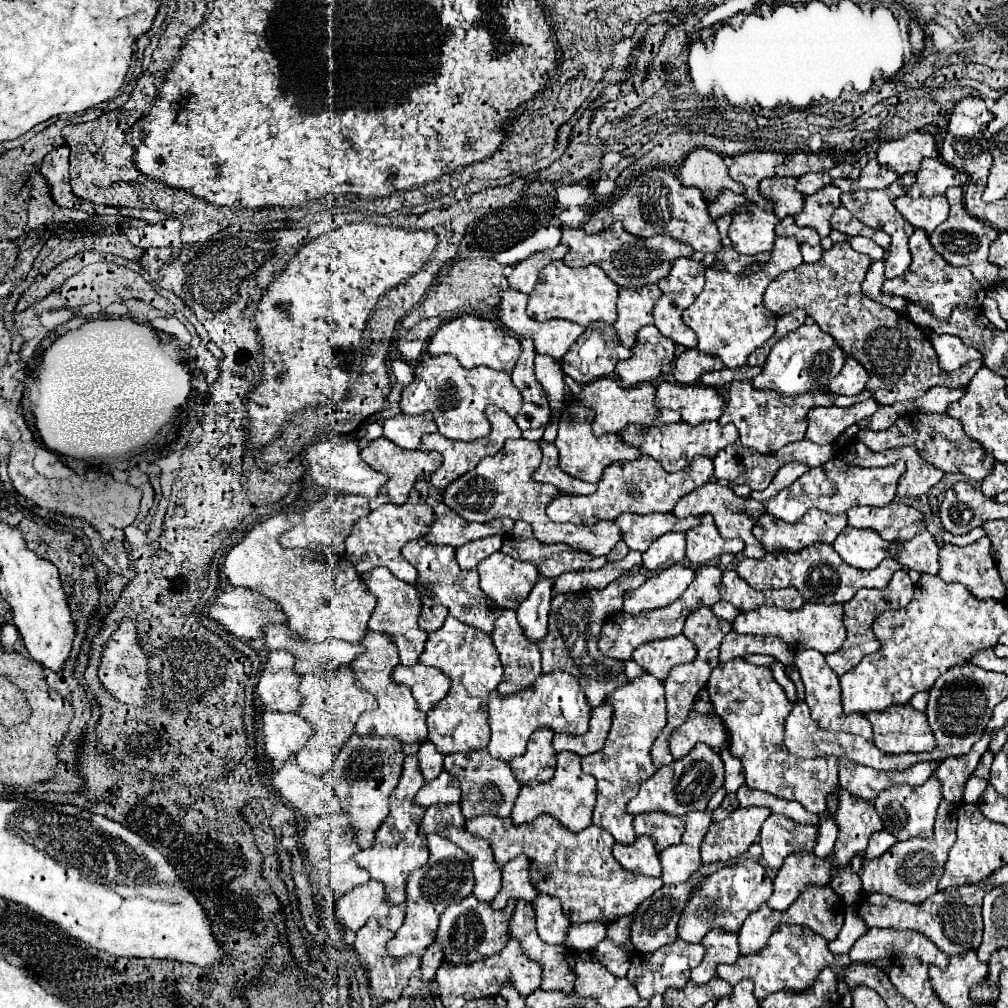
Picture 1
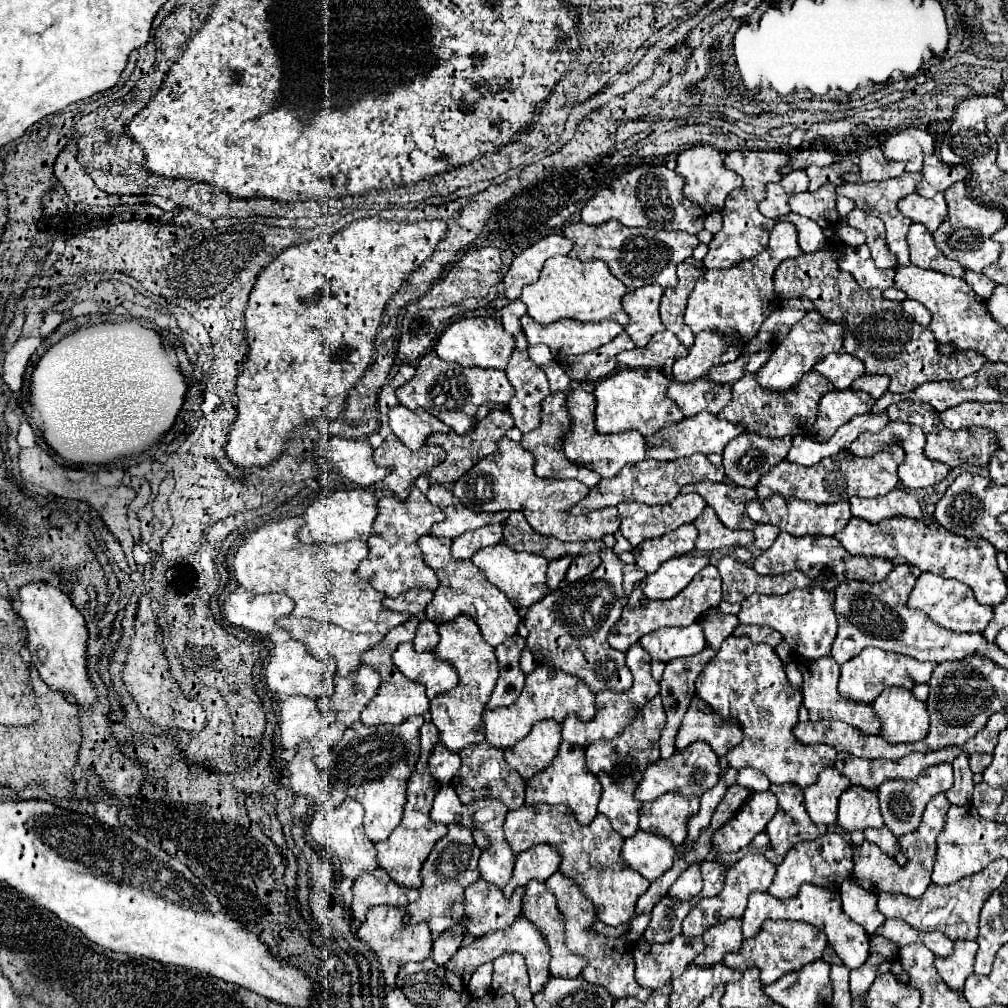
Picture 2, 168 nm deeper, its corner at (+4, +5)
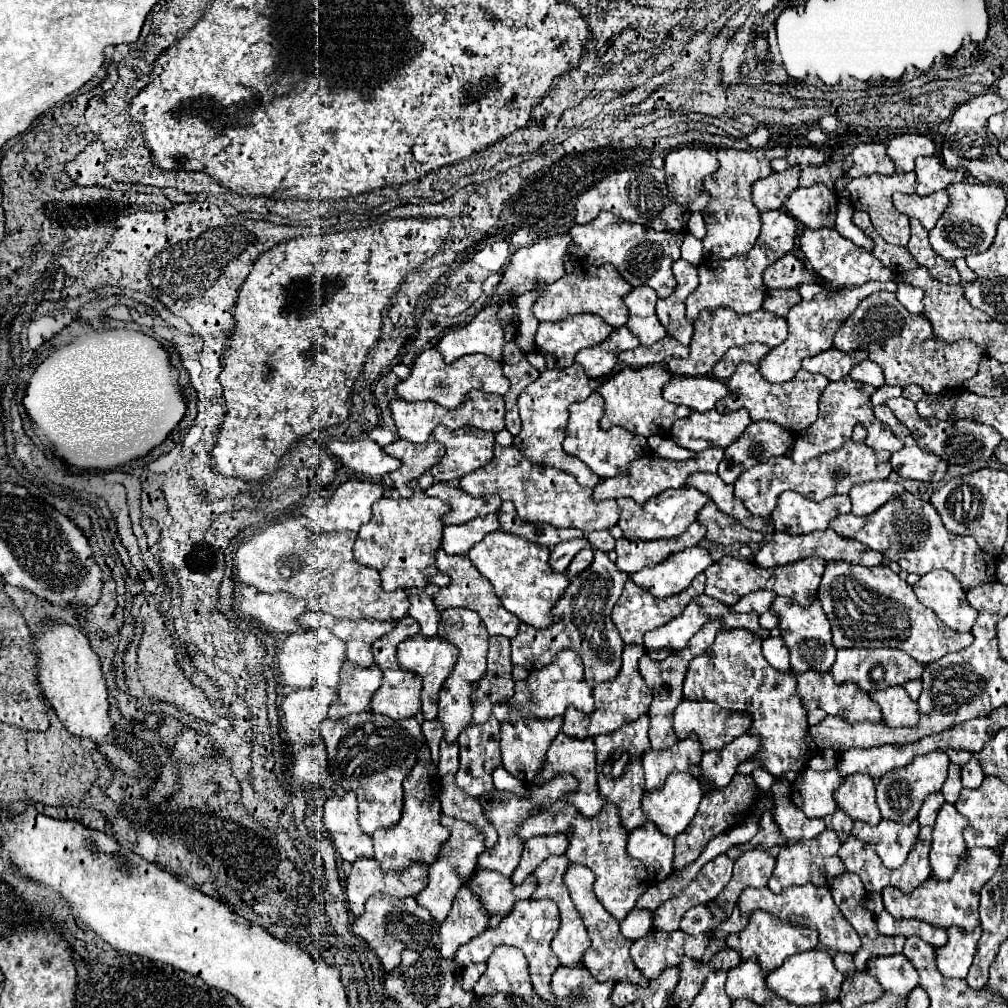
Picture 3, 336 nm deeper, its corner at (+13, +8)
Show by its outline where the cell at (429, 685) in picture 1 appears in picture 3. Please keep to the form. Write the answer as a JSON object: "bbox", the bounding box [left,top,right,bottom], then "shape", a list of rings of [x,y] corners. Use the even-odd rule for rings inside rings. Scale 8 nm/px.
{"bbox":[397,635,457,719],"shape":[[[415,635],[407,641],[403,641],[397,647],[397,657],[403,669],[407,671],[415,671],[423,677],[423,691],[421,691],[421,703],[423,703],[423,715],[425,719],[435,719],[437,717],[437,701],[439,701],[439,691],[443,681],[449,677],[449,673],[455,667],[457,661],[457,649],[455,645],[439,639],[439,637],[423,637],[423,635]]]}

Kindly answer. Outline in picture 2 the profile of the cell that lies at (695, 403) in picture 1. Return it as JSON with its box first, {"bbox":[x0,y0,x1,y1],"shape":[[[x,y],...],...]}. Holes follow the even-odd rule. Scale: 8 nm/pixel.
{"bbox":[668,380,730,416],"shape":[[[696,380],[696,382],[670,382],[668,386],[668,398],[678,404],[678,408],[684,412],[684,416],[696,416],[700,412],[712,412],[718,414],[730,400],[730,388],[710,382],[710,380]]]}

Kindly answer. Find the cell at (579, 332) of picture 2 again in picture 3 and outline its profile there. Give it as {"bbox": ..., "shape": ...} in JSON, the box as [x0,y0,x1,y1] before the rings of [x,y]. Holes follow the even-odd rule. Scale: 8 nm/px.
{"bbox":[535,315,613,367],"shape":[[[571,315],[557,323],[541,323],[535,335],[537,351],[547,359],[547,367],[569,367],[581,349],[595,347],[611,335],[613,327],[607,325],[599,315]]]}

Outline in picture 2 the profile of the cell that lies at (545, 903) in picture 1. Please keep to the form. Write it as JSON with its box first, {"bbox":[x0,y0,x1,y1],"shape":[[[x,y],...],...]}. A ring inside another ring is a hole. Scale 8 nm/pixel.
{"bbox":[546,874,650,1002],"shape":[[[552,874],[546,882],[548,890],[556,896],[556,902],[558,902],[558,910],[560,910],[560,920],[566,928],[566,948],[572,952],[572,954],[578,954],[578,956],[584,956],[588,960],[588,966],[582,970],[582,978],[592,982],[592,984],[600,984],[604,986],[612,998],[636,998],[640,1002],[648,1000],[650,998],[650,992],[646,994],[644,988],[640,988],[634,980],[634,958],[632,958],[632,948],[628,944],[624,944],[622,940],[618,938],[604,938],[604,936],[592,936],[588,934],[588,926],[596,920],[596,914],[594,914],[594,908],[592,908],[592,902],[588,898],[584,898],[584,894],[580,892],[580,888],[576,884],[572,884],[568,878],[564,878],[562,874]]]}

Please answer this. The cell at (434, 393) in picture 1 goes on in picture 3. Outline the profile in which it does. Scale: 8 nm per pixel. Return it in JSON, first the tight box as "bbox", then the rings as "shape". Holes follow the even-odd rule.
{"bbox":[395,349,509,409],"shape":[[[429,349],[417,357],[415,365],[411,367],[411,375],[405,381],[401,381],[395,389],[397,389],[399,397],[405,401],[435,401],[447,409],[455,409],[461,405],[465,395],[473,389],[505,395],[509,389],[509,381],[503,375],[501,363],[491,361],[489,357],[483,357],[481,353],[463,355],[457,361],[453,361],[451,365],[447,365],[437,349]]]}

